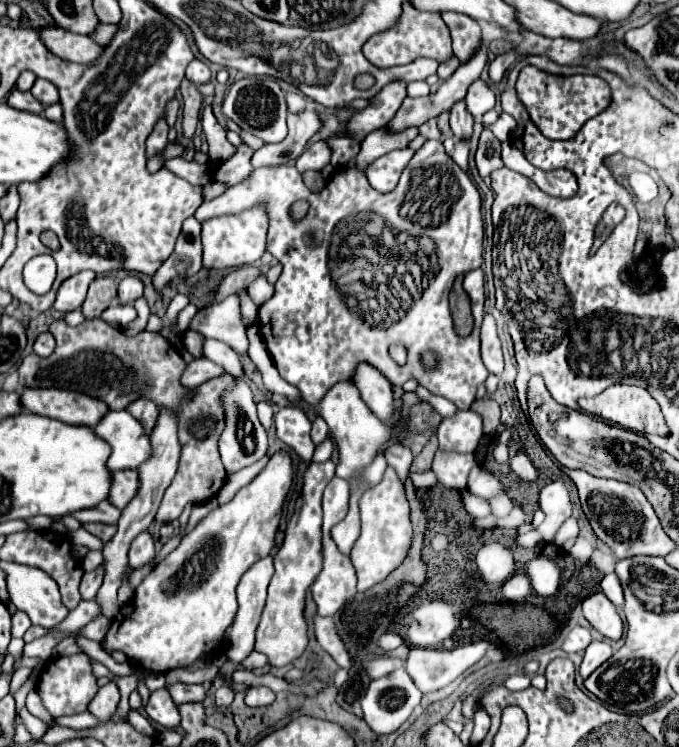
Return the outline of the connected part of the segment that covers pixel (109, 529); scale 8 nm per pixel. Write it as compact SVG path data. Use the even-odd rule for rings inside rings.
M83 524L83 528L93 536L97 536L101 542L109 542L117 532L117 526L109 526L109 524Z

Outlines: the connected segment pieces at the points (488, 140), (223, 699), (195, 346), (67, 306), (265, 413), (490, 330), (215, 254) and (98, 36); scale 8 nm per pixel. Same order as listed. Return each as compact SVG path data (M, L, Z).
M483 130L481 140L479 140L475 162L477 162L477 168L479 168L481 178L487 178L487 176L491 176L491 172L503 168L501 142L493 136L491 130Z
M221 686L221 688L215 692L215 704L221 706L221 708L227 708L227 706L231 706L233 696L235 696L235 692L233 692L229 686Z
M185 330L181 334L181 340L183 340L183 346L187 348L187 352L193 356L193 358L201 358L201 344L205 340L205 336L197 330Z
M81 272L81 274L75 274L69 280L65 280L57 290L57 298L55 298L53 308L59 312L77 310L83 304L87 288L93 280L95 280L93 272Z
M265 401L258 403L257 414L265 430L268 430L274 421L274 410L272 405Z
M485 314L483 326L481 326L481 356L483 356L485 368L491 374L495 374L495 376L503 374L503 368L505 368L503 350L501 350L501 340L497 336L495 320L491 314Z
M261 206L245 210L235 216L217 216L203 222L201 240L203 240L203 266L205 268L239 268L253 264L265 252L265 234L267 234L267 216Z
M99 24L97 30L91 34L91 38L101 46L105 46L115 34L117 34L117 24Z

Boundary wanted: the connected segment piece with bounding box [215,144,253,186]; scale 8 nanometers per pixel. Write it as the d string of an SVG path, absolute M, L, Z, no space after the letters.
M241 144L233 158L229 158L227 162L221 162L219 170L215 172L215 180L225 182L227 186L243 182L253 170L251 164L249 164L251 156L253 156L253 150L247 144Z

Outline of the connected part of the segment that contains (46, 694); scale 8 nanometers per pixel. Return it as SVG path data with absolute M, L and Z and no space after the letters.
M75 654L75 656L61 656L57 660L49 660L39 676L37 692L41 696L43 706L53 718L59 716L69 716L69 714L81 714L87 710L89 702L95 698L98 691L97 680L91 672L89 658L85 654Z

